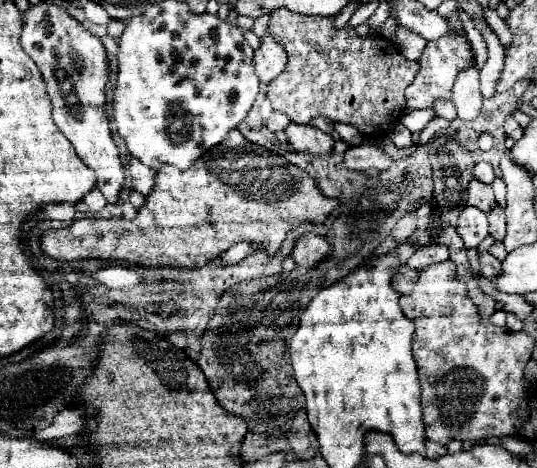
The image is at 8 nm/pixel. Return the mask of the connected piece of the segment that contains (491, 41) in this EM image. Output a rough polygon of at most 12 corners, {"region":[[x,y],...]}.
{"region":[[482,20],[474,24],[488,44],[488,60],[480,72],[482,96],[496,96],[504,50],[498,36]]}

